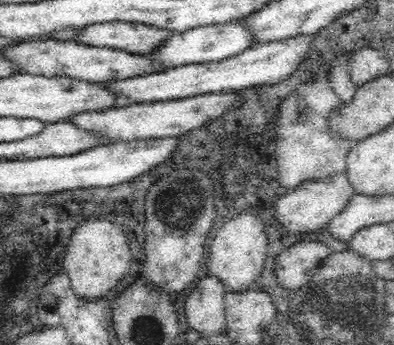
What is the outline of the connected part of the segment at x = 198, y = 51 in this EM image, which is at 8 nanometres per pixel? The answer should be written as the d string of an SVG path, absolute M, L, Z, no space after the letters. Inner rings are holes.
M230 21L227 23L201 26L186 32L175 32L175 36L167 42L162 49L150 53L149 57L155 62L163 62L166 66L175 67L186 64L202 64L205 62L216 62L232 58L240 54L249 46L256 43L251 27L241 21Z

